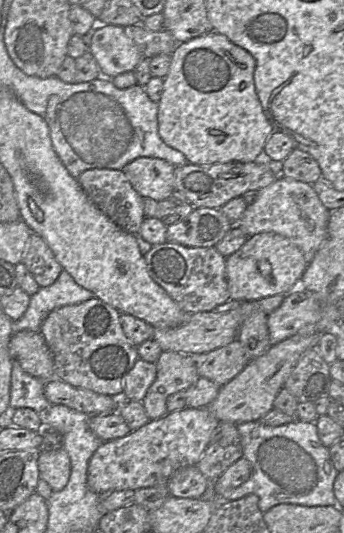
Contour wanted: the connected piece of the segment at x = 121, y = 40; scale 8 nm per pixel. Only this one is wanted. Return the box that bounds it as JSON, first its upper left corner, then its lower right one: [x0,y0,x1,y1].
[89,24,143,78]

